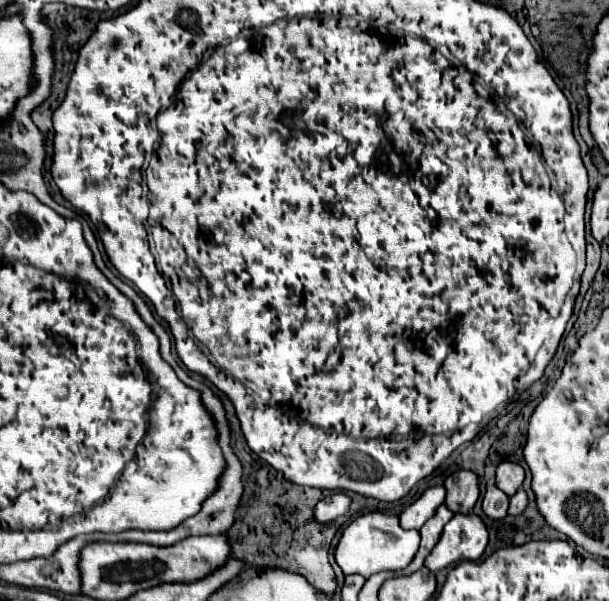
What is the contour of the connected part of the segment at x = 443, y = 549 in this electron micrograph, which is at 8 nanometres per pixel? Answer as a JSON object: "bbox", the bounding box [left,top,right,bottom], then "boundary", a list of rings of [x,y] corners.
{"bbox":[425,512,487,572],"boundary":[[[475,512],[455,514],[443,528],[443,534],[431,554],[425,558],[425,566],[431,572],[439,572],[461,560],[477,560],[487,546],[487,526]]]}

